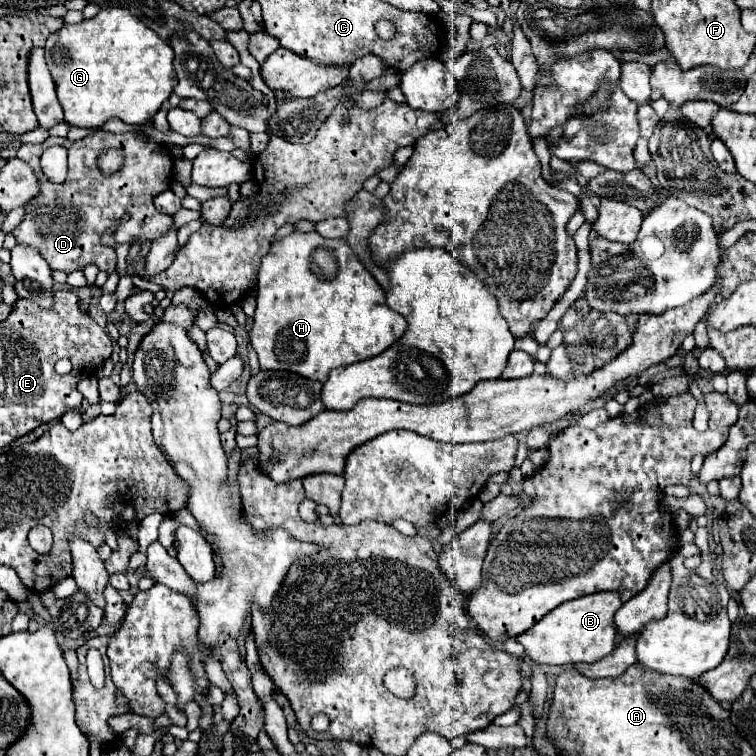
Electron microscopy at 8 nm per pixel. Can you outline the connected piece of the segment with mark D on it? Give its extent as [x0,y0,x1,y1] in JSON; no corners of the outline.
[14,131,172,273]

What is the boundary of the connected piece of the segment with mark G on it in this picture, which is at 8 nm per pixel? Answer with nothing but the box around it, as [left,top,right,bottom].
[46,7,178,129]

